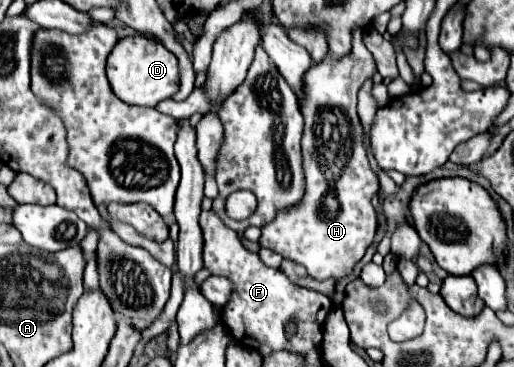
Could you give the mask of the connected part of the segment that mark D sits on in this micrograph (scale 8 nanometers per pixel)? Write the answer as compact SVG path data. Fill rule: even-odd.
M146 35L120 39L108 55L106 75L114 95L128 105L154 107L178 91L178 59L158 39Z

